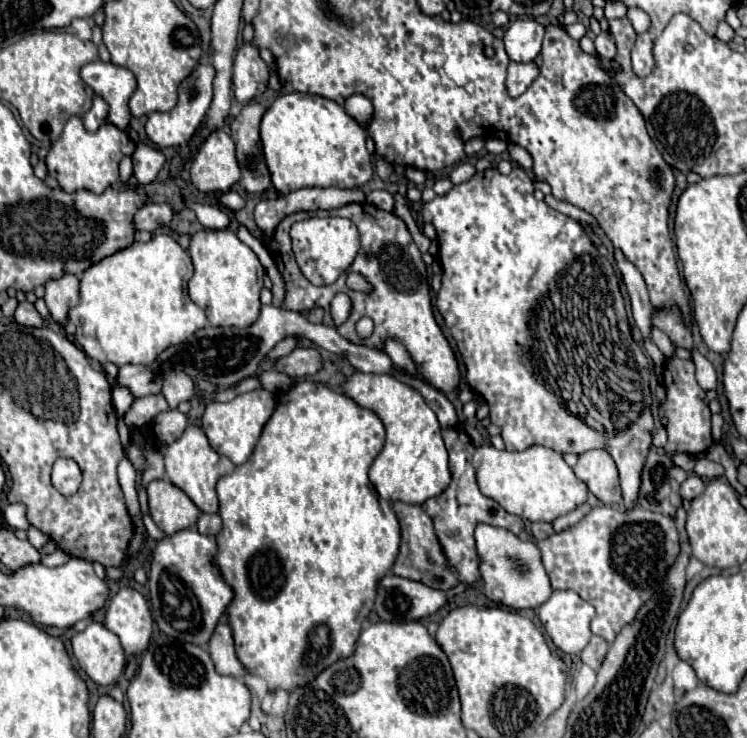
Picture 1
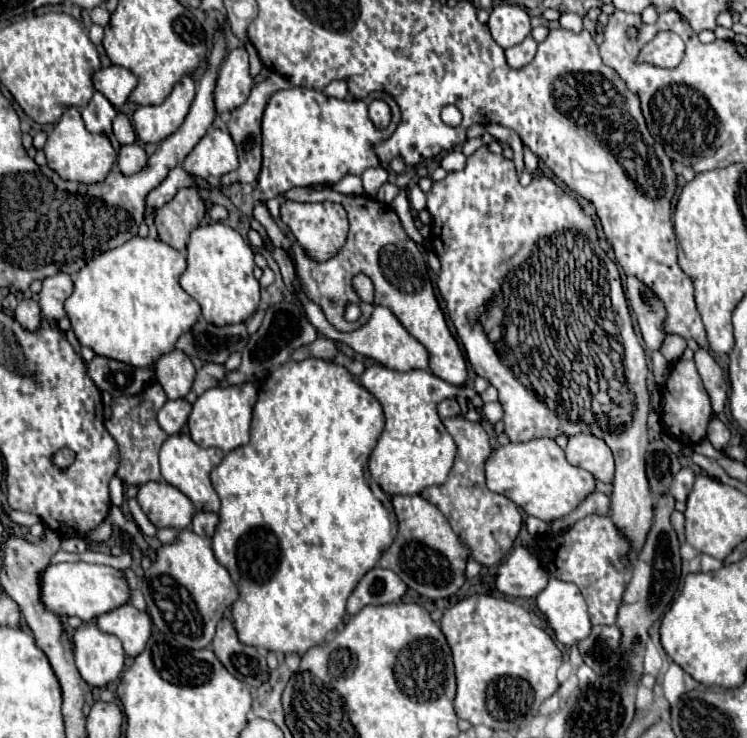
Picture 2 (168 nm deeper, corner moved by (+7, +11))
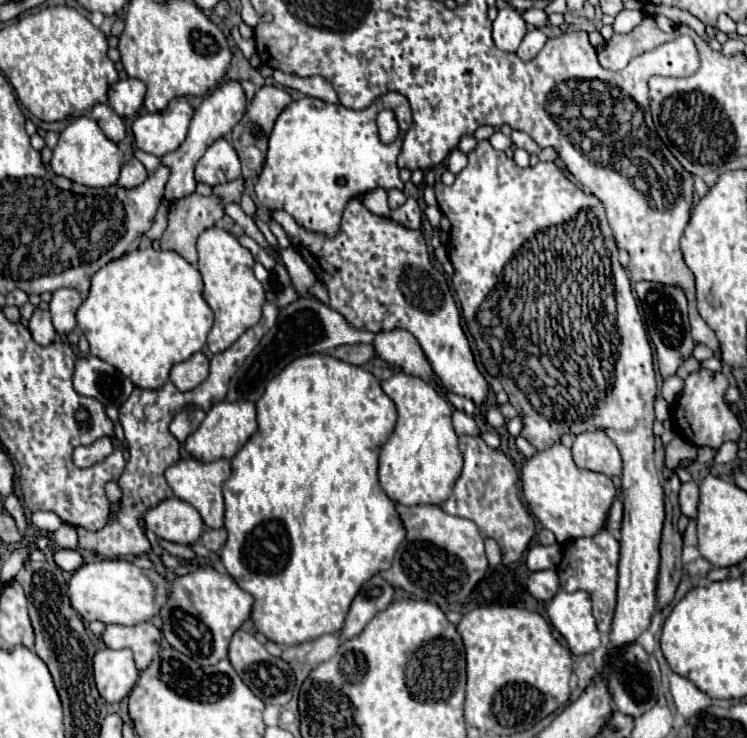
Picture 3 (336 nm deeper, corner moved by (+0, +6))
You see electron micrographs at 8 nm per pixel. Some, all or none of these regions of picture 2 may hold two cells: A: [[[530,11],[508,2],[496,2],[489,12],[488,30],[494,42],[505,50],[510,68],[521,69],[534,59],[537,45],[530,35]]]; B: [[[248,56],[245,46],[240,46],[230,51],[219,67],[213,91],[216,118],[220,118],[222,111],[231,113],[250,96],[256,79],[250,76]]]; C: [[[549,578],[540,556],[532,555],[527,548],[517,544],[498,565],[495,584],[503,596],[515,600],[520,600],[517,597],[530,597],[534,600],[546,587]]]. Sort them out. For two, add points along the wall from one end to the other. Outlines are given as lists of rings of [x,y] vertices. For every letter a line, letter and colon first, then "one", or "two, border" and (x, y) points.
A: two, border (529, 33), (520, 42), (504, 49)
B: one
C: one

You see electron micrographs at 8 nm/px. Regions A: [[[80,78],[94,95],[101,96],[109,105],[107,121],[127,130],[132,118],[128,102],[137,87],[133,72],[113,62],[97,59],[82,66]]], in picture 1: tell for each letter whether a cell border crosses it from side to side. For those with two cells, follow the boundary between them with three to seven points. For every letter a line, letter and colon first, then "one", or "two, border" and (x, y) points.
A: one

